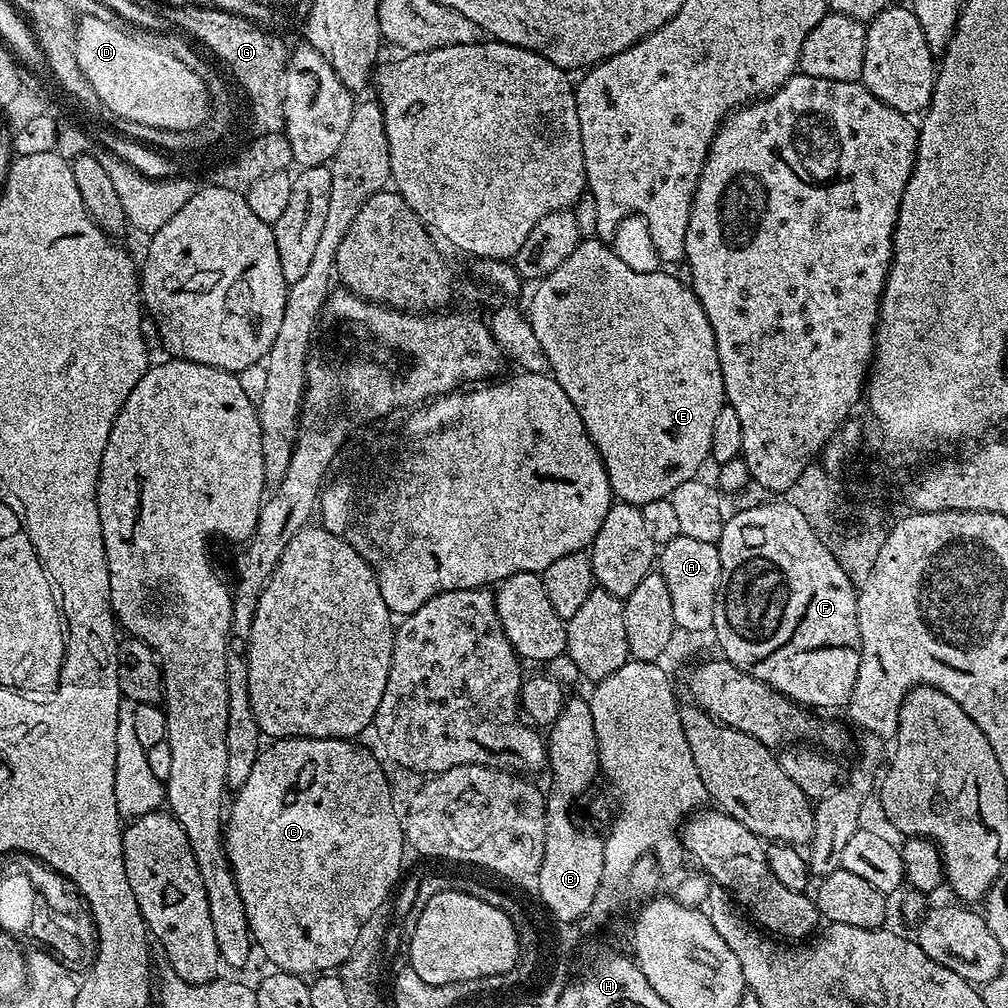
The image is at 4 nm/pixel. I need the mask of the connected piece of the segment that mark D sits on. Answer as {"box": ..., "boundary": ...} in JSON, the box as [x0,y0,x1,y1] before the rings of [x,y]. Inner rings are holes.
{"box":[76,16,210,133],"boundary":[[[80,16],[76,25],[76,58],[78,66],[82,70],[82,74],[86,74],[86,82],[90,82],[90,86],[94,88],[94,94],[98,94],[98,98],[104,106],[108,107],[115,116],[126,118],[130,122],[142,122],[142,126],[154,126],[155,128],[164,128],[167,132],[183,132],[191,133],[191,128],[196,128],[204,119],[210,116],[210,92],[204,89],[204,84],[200,81],[200,76],[196,72],[191,72],[182,61],[176,56],[171,56],[168,52],[159,52],[156,48],[151,48],[144,40],[135,40],[128,32],[123,32],[119,28],[119,23],[112,20],[103,20],[102,18],[92,18],[90,16]]]}

